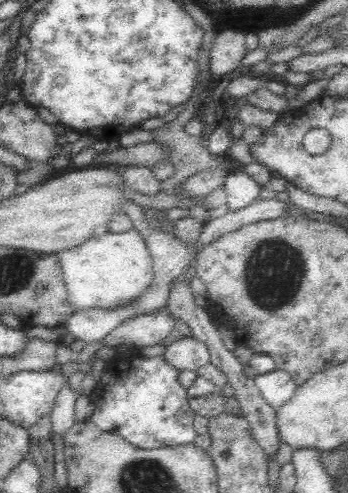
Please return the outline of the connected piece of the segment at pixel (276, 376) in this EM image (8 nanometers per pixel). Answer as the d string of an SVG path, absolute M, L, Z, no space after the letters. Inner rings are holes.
M276 369L264 375L257 375L253 377L257 389L260 391L262 398L270 405L275 411L278 407L286 405L299 385L290 376L290 373Z

